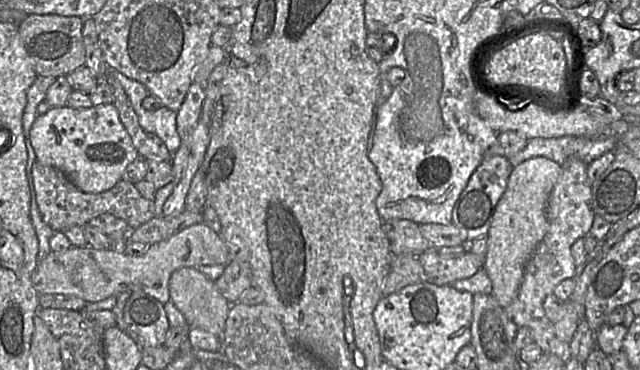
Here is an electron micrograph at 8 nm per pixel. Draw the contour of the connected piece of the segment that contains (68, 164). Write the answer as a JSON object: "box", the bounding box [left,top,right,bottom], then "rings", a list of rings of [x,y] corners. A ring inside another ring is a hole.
{"box":[29,103,139,194],"rings":[[[113,103],[90,108],[54,107],[47,113],[37,116],[30,130],[29,141],[38,163],[61,171],[85,193],[96,194],[111,189],[121,180],[126,167],[139,157]]]}

